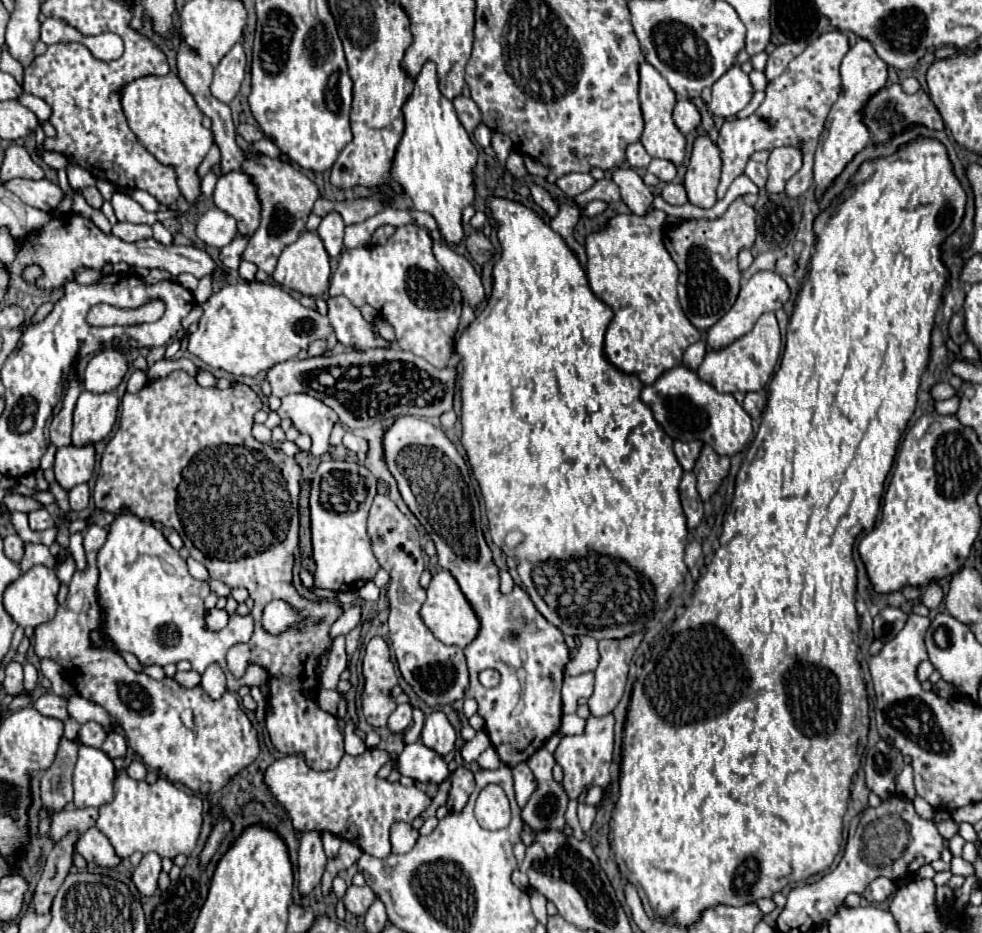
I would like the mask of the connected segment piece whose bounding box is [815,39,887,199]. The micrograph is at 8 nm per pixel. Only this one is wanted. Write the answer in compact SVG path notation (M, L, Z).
M859 39L845 55L841 63L841 81L843 81L843 93L837 99L837 103L831 107L831 113L827 117L825 129L819 139L819 147L815 151L815 197L819 199L843 173L843 169L853 161L853 157L863 151L871 139L867 135L867 127L859 123L859 107L867 101L867 95L873 95L879 91L879 87L887 81L887 65L875 55L875 49L865 39Z

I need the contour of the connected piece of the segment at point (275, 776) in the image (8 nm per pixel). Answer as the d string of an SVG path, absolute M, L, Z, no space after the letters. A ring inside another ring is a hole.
M375 747L357 757L343 755L341 763L331 771L315 771L301 755L289 755L269 765L265 771L265 783L271 787L277 801L285 807L295 831L329 831L355 843L363 853L373 857L387 857L391 855L389 835L393 823L413 823L413 819L431 805L431 797L427 797L423 791L415 787L403 787L401 783L391 783L377 775L377 771L389 759L389 751Z

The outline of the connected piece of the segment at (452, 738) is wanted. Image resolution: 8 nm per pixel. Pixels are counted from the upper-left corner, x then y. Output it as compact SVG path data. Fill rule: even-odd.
M435 709L431 715L427 715L421 741L439 755L447 755L455 747L457 731L441 709Z

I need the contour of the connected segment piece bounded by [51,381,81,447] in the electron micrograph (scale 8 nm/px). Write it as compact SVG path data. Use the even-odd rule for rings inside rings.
M69 381L69 391L63 399L63 409L51 421L51 443L55 447L71 445L71 415L73 415L79 393L81 393L81 385L75 381Z

